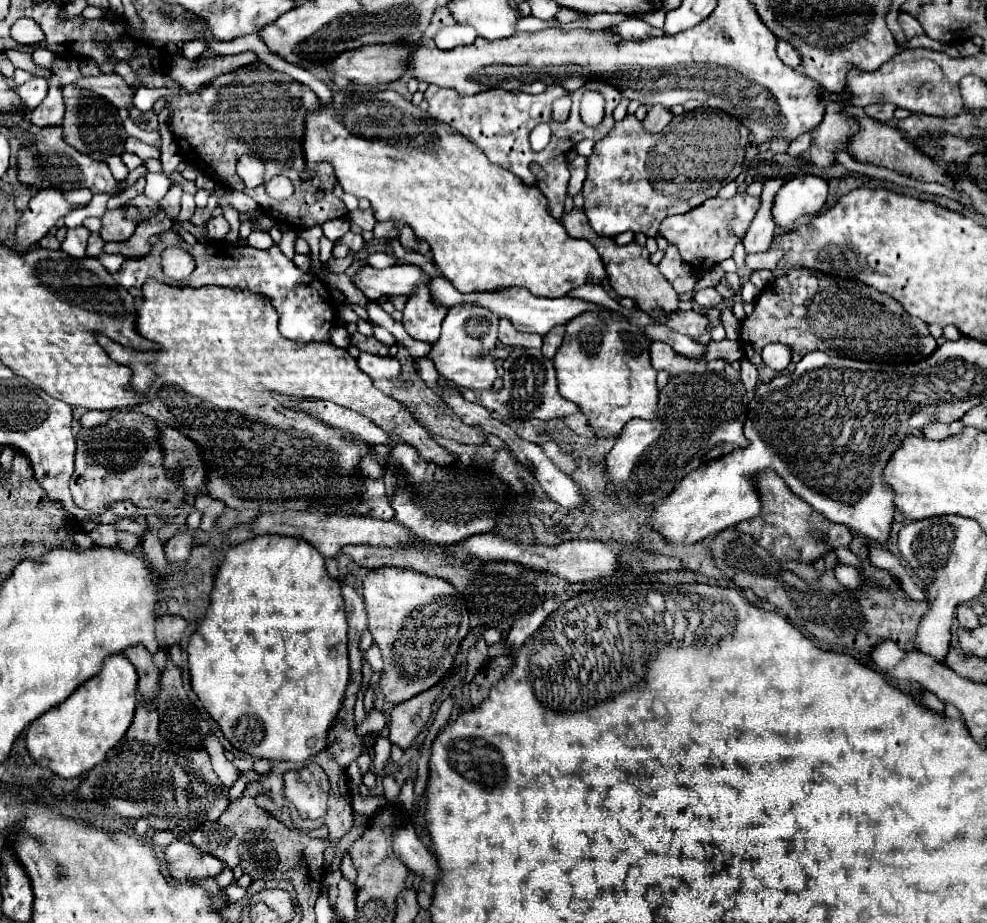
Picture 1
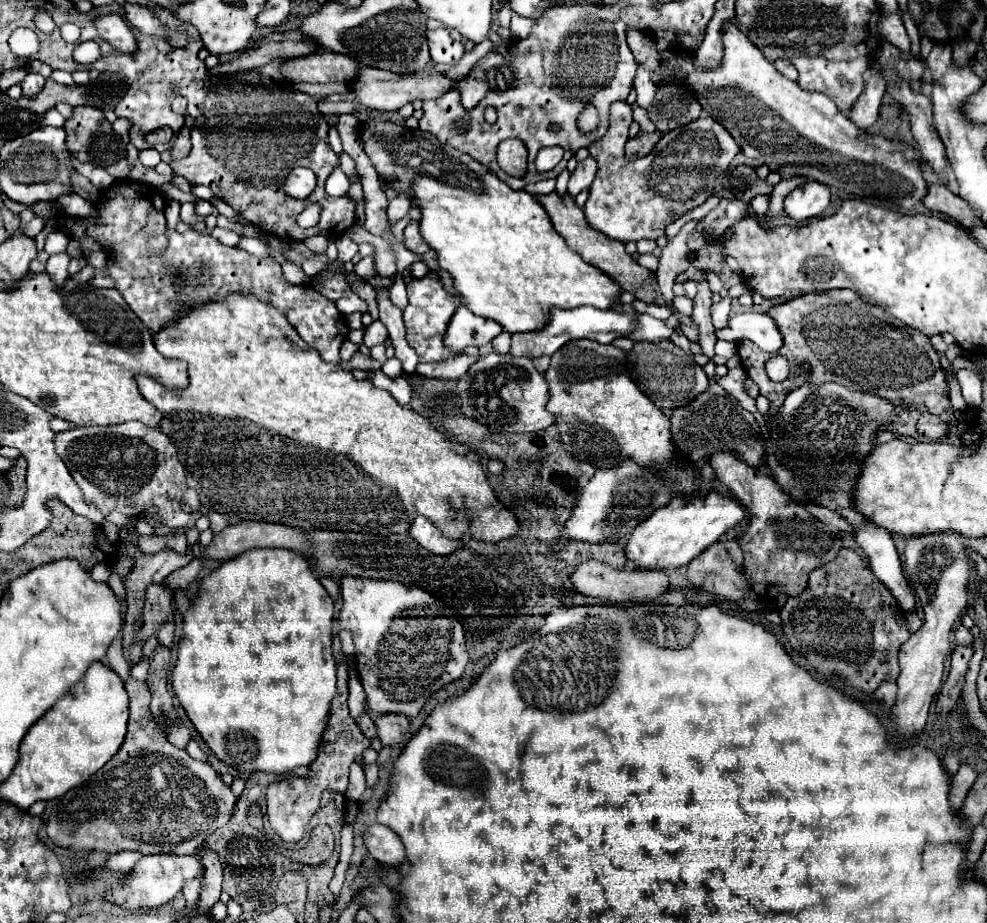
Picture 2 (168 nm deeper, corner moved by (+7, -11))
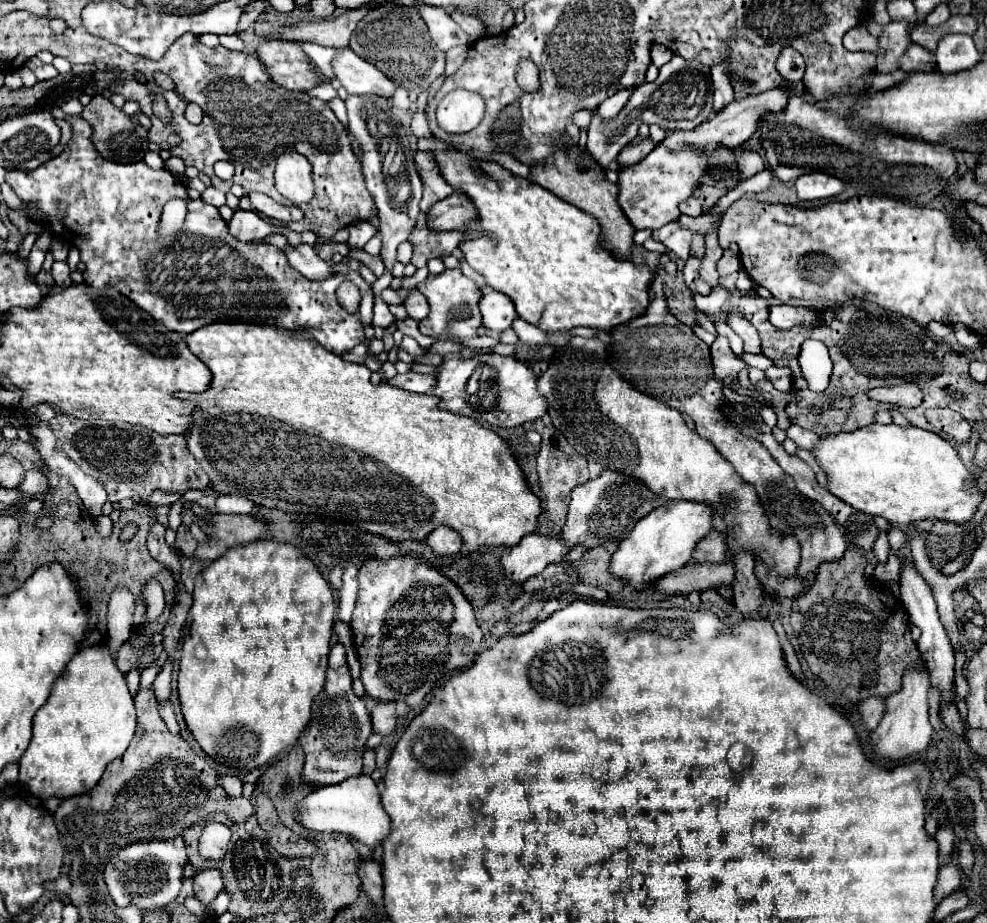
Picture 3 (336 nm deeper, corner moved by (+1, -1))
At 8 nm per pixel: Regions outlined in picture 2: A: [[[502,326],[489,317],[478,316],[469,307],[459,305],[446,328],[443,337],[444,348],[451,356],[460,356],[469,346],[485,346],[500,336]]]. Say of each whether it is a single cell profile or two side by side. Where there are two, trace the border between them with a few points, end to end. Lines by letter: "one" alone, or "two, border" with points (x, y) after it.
A: one

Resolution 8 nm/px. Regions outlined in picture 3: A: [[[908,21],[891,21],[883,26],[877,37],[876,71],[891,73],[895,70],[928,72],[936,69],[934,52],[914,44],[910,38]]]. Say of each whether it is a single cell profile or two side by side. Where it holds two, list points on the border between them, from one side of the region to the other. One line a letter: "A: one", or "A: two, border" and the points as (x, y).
A: two, border (911, 42), (898, 58), (898, 68)

